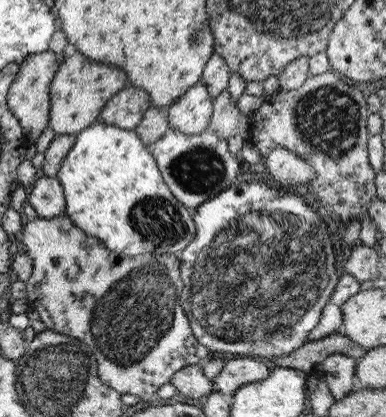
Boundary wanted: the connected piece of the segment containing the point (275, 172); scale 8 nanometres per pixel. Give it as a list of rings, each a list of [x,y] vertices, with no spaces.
[[[274,147],[262,158],[276,187],[301,188],[315,177],[315,170],[302,157],[284,147]]]

